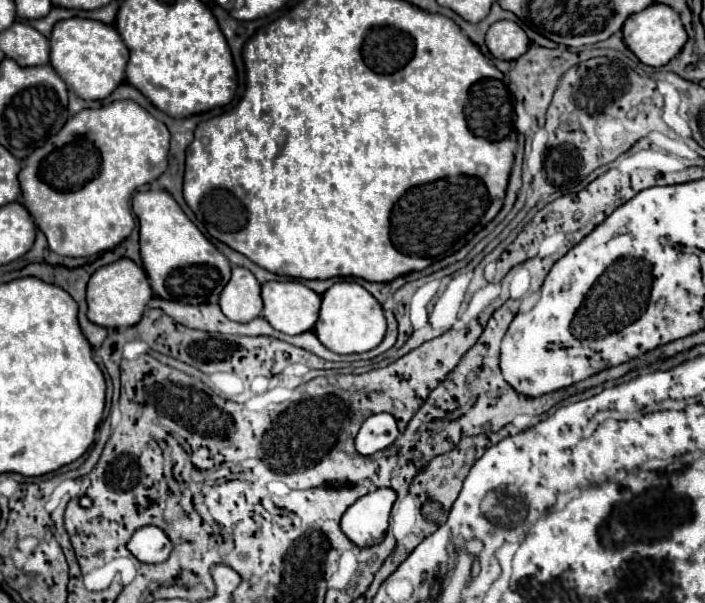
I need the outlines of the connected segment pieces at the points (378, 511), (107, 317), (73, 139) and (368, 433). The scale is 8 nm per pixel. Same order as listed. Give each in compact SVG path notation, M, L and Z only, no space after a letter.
M375 488L359 498L341 518L341 530L357 546L379 544L387 532L387 518L397 500L393 488Z
M121 258L93 272L86 289L86 301L89 304L87 316L91 322L103 328L127 328L137 324L137 320L141 320L143 310L151 300L151 296L153 292L143 268L129 258Z
M117 100L97 110L81 110L65 122L65 128L23 160L19 174L25 208L47 236L49 248L61 256L93 256L115 248L135 228L129 210L131 194L167 170L169 130L133 100Z
M381 412L381 414L369 416L363 422L363 426L355 438L355 448L359 454L371 456L371 454L391 446L397 438L399 438L397 420L393 420L393 416L389 416L387 412Z

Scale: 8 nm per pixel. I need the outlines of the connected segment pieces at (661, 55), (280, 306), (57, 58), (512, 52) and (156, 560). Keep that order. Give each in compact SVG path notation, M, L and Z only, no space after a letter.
M651 4L649 8L635 12L633 16L629 16L621 28L623 32L623 40L627 44L627 48L643 62L655 68L665 66L671 58L675 58L683 44L687 42L687 32L679 20L679 14L669 8L667 4Z
M265 282L261 288L263 318L283 334L301 334L313 328L321 296L301 282Z
M69 18L53 26L51 32L51 66L65 80L71 92L83 100L103 100L107 98L125 78L125 64L129 60L129 50L113 26L89 18Z
M499 20L487 32L487 48L499 60L517 60L529 48L529 38L517 22Z
M141 526L131 542L127 542L127 550L143 564L161 564L165 562L171 552L173 552L175 544L171 542L171 538L157 526Z

